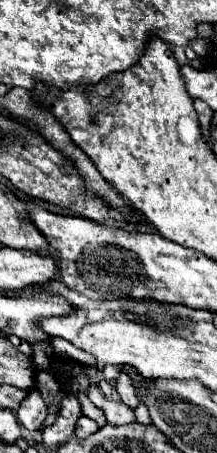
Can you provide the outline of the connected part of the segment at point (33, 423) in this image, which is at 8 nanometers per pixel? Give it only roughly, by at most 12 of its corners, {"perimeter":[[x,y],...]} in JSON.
{"perimeter":[[31,389],[17,411],[19,423],[40,430],[47,405],[37,389]]}

